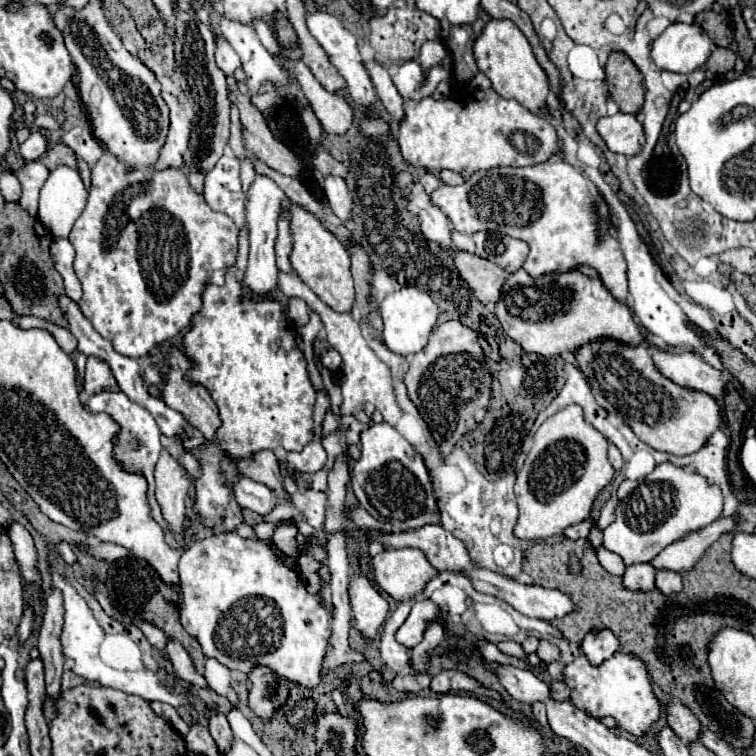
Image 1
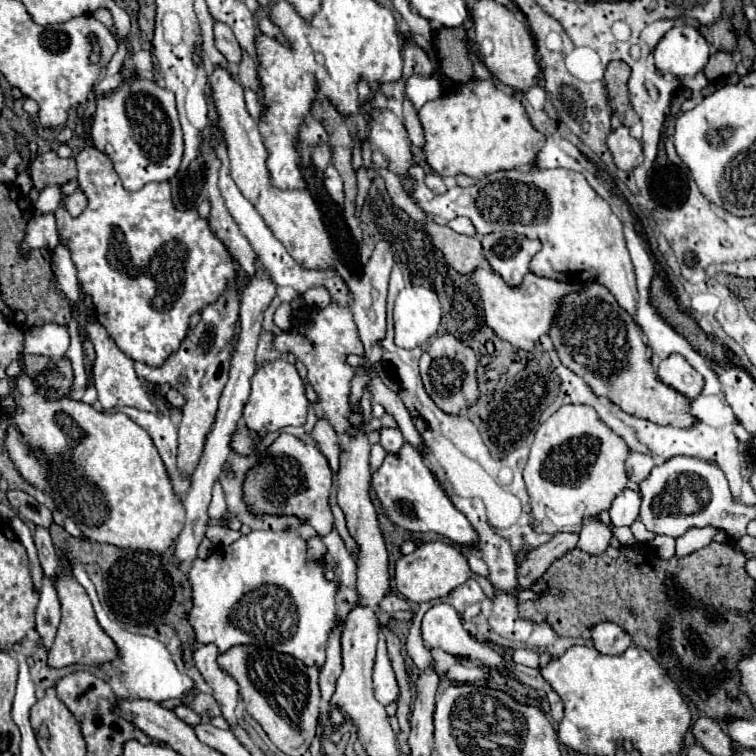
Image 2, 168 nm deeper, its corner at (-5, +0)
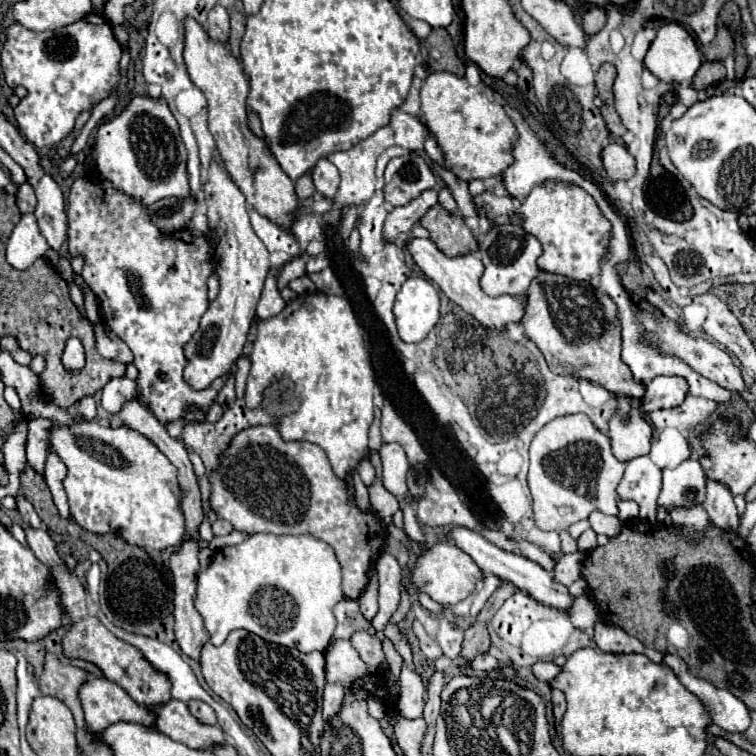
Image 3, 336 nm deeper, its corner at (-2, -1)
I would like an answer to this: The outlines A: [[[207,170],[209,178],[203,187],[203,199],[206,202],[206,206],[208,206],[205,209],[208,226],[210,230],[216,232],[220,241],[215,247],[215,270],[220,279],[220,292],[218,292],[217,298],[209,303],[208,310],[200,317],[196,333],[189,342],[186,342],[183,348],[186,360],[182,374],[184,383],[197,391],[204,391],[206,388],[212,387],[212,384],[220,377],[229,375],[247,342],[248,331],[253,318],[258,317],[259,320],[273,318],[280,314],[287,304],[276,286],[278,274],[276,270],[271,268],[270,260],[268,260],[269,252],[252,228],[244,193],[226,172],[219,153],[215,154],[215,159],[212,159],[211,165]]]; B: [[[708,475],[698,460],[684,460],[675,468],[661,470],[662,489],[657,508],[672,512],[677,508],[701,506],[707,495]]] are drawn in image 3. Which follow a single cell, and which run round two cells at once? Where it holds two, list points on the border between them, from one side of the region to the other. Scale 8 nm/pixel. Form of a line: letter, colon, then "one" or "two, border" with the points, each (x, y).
A: two, border (272, 269), (264, 280), (263, 288), (256, 304), (256, 316)
B: one

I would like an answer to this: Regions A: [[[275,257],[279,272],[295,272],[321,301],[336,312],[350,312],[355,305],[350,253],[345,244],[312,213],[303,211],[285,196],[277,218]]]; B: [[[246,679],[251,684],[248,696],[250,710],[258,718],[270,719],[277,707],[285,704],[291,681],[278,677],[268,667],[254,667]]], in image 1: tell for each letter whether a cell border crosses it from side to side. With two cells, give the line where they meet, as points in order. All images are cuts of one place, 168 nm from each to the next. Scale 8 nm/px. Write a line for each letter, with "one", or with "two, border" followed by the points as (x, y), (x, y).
A: two, border (292, 203), (292, 214), (289, 221), (289, 232), (292, 242), (289, 262), (293, 271)
B: one

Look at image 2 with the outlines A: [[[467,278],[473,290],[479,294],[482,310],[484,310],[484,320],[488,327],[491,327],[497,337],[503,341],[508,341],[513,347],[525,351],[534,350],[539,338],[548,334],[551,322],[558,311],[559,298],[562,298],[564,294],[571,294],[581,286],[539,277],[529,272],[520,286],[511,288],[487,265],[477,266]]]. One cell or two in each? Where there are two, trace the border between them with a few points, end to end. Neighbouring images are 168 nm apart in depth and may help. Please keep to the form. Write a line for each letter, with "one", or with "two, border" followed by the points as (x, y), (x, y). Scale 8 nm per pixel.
A: one

